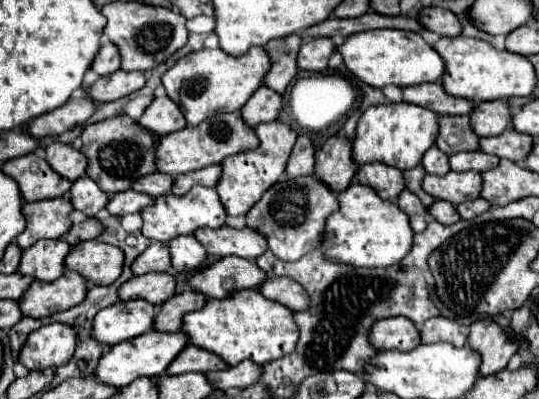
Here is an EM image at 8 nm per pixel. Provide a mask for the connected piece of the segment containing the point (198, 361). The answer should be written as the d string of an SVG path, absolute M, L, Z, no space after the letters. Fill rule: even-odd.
M188 345L166 369L168 375L180 375L188 369L228 369L230 365L224 363L224 359L220 359L216 353L210 353L202 347L196 345Z

